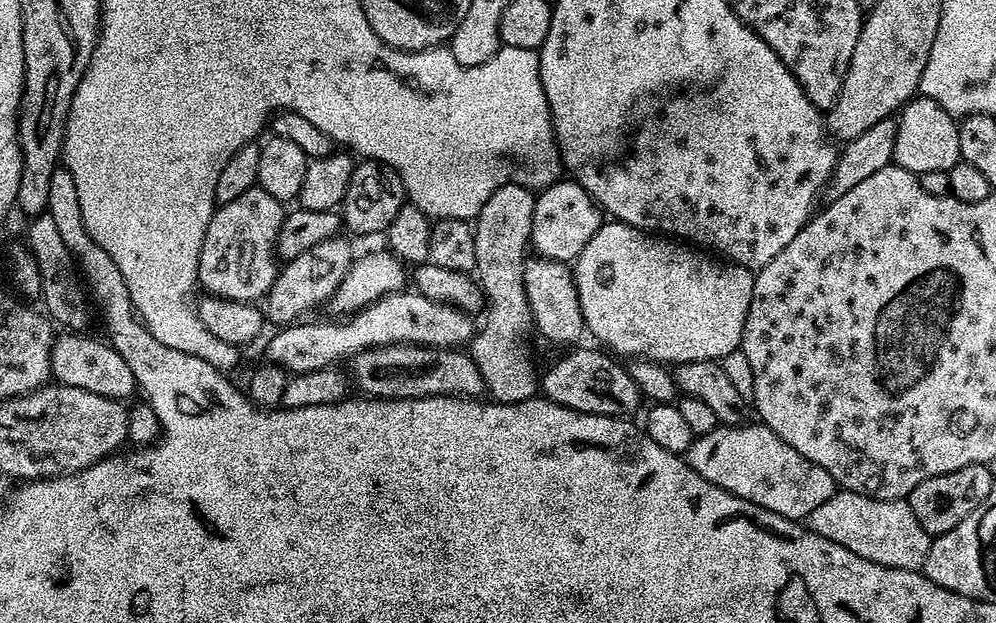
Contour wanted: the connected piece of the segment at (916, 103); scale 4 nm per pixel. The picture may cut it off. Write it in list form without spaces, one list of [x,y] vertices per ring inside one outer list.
[[[917,95],[900,108],[896,120],[896,137],[894,138],[893,161],[901,168],[914,173],[926,170],[949,172],[956,164],[961,163],[958,146],[958,120],[951,116],[938,102]]]

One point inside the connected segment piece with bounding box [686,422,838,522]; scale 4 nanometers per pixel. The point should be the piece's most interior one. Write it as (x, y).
(748, 460)

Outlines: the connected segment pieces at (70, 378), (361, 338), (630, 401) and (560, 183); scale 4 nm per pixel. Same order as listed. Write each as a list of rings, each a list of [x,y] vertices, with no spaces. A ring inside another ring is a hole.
[[[89,334],[57,335],[52,341],[50,366],[51,379],[57,384],[78,386],[78,390],[90,390],[90,394],[102,394],[102,398],[110,398],[121,402],[127,401],[131,392],[137,391],[134,374],[130,374],[130,366],[126,366],[122,354],[114,350],[112,345],[103,339],[95,340]]]
[[[401,290],[398,292],[392,292],[389,296],[383,296],[378,302],[374,302],[370,306],[366,306],[361,312],[353,312],[351,316],[347,318],[336,318],[336,321],[332,320],[320,320],[317,324],[304,324],[308,322],[297,322],[295,324],[289,324],[281,327],[280,332],[272,340],[272,345],[268,348],[268,356],[273,365],[283,366],[289,373],[297,374],[301,372],[310,371],[322,371],[324,369],[331,369],[333,366],[339,365],[339,360],[347,361],[349,358],[357,356],[358,353],[364,352],[367,348],[380,348],[383,344],[422,344],[426,348],[450,348],[453,350],[459,349],[461,346],[467,345],[474,335],[474,325],[472,326],[473,317],[469,313],[463,312],[460,308],[452,308],[448,304],[439,304],[434,302],[430,298],[421,296],[419,292],[415,290]]]
[[[573,347],[569,356],[564,356],[549,366],[548,373],[542,376],[543,395],[553,404],[573,408],[575,412],[617,418],[631,417],[631,412],[639,413],[642,397],[634,378],[630,378],[627,367],[615,355],[599,347],[580,347]]]
[[[561,178],[536,196],[530,244],[533,249],[536,247],[537,257],[572,262],[582,254],[586,242],[594,238],[601,223],[602,209],[599,204],[594,203],[591,194],[575,180]]]

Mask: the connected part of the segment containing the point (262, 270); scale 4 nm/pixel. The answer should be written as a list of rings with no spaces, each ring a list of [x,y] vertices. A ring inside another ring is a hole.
[[[259,186],[246,190],[246,194],[238,194],[234,202],[219,205],[210,218],[210,226],[206,226],[206,238],[202,238],[202,254],[198,258],[199,287],[209,296],[222,299],[247,302],[260,302],[267,297],[272,283],[276,281],[278,257],[276,255],[276,239],[282,226],[286,208],[281,201],[275,200],[266,190]]]

